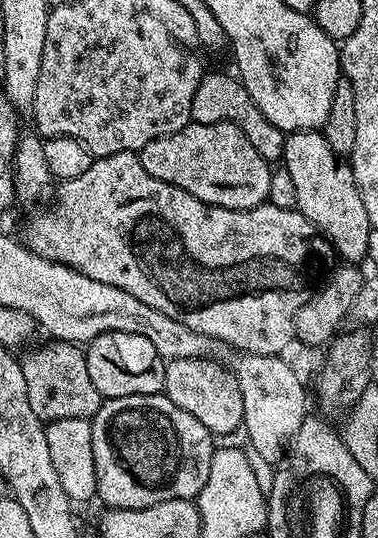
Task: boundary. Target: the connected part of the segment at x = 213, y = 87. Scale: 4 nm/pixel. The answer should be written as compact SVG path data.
M205 73L198 84L198 92L194 92L194 104L192 105L192 121L198 124L215 124L218 122L233 122L254 144L254 149L258 151L258 156L262 156L269 164L276 164L284 157L285 131L274 128L262 112L258 112L258 104L246 92L243 82L239 77L228 74Z

